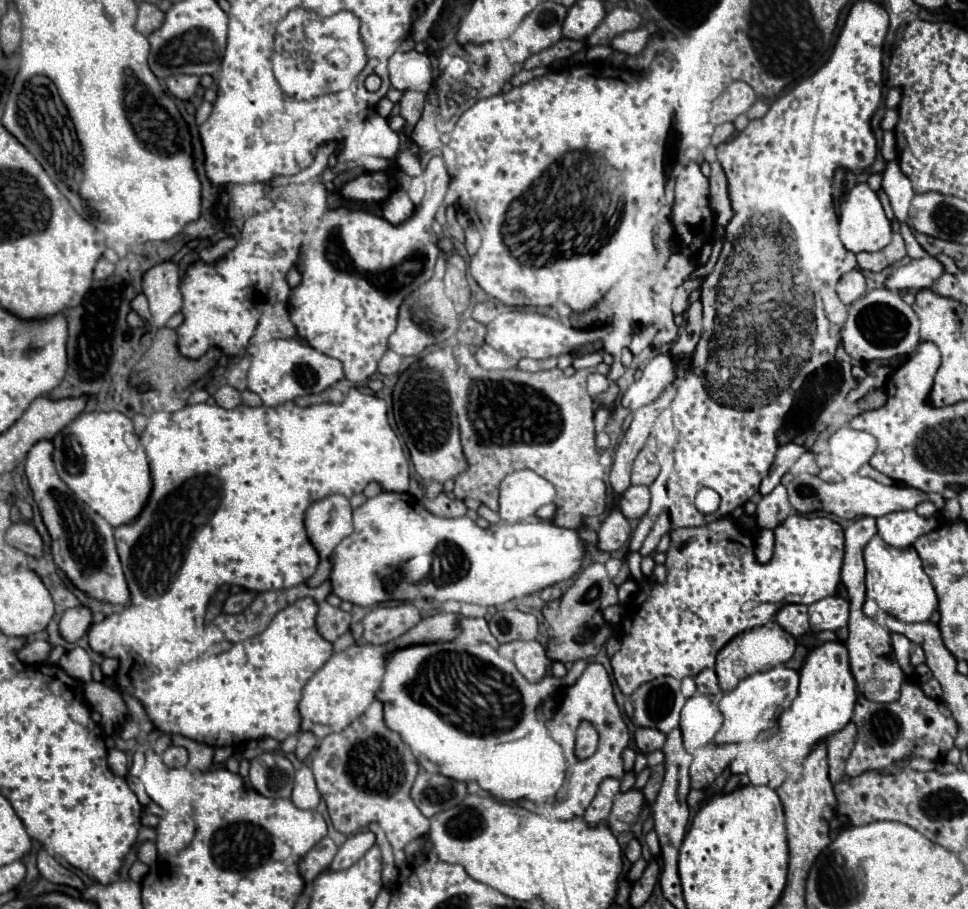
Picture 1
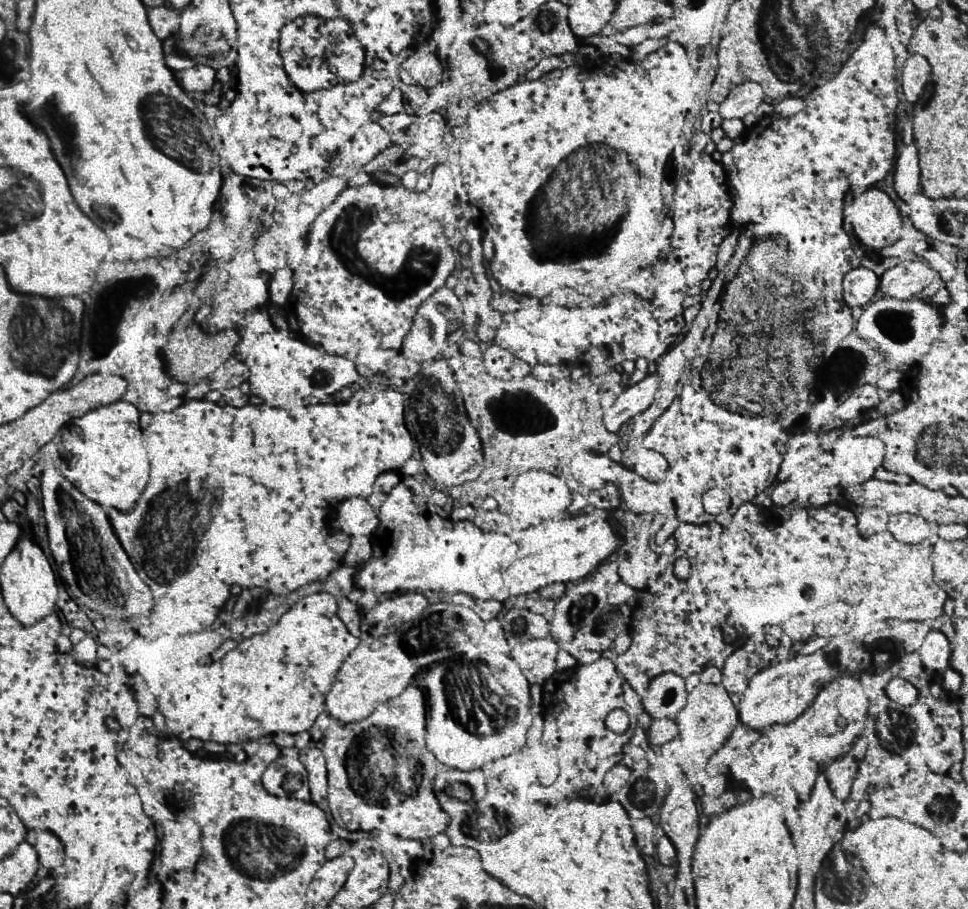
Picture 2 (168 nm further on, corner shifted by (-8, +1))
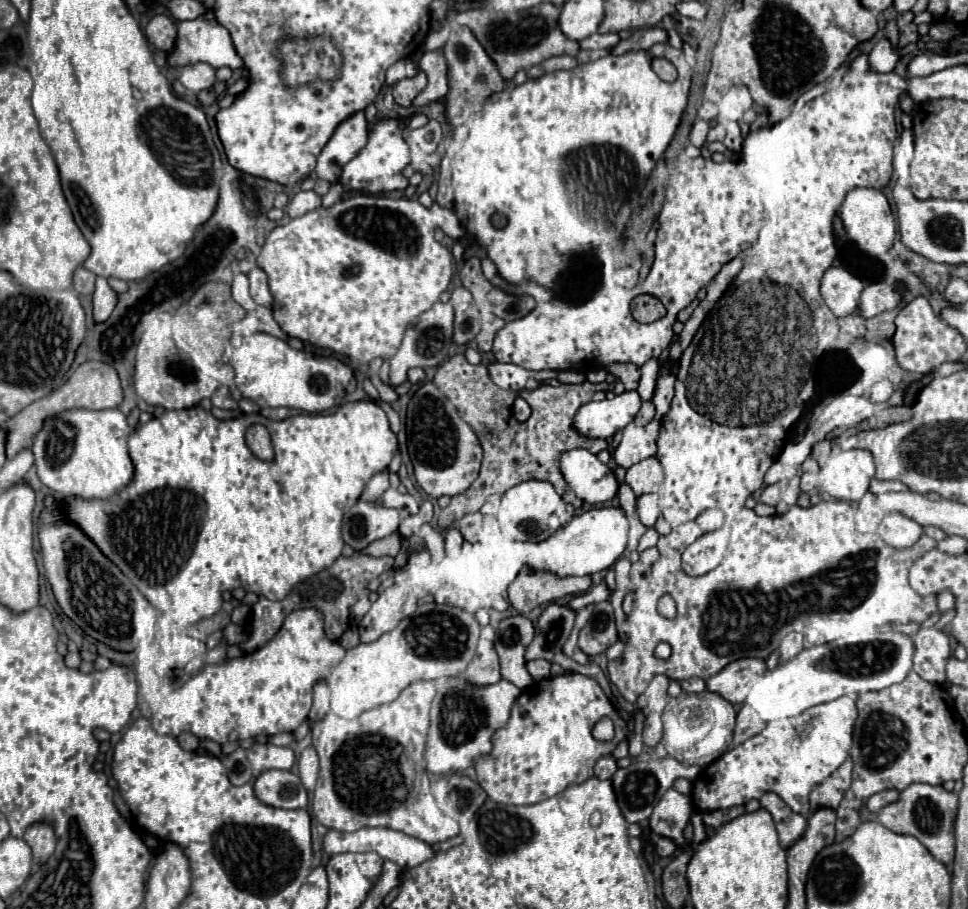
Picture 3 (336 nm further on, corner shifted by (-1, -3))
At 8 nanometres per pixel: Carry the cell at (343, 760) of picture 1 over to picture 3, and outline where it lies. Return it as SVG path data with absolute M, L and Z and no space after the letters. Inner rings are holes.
M418 681L406 687L396 701L370 709L356 719L338 719L328 713L312 725L314 749L320 757L320 777L312 797L312 811L324 827L336 831L388 827L430 845L458 835L458 823L438 809L430 793L424 763L434 695L434 681Z

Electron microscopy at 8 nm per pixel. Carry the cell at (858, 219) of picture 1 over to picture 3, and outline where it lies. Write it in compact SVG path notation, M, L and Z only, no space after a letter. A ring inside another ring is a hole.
M852 189L846 193L842 205L840 205L840 219L844 223L844 229L848 237L868 255L880 257L884 255L896 237L896 223L888 205L888 199L878 189Z

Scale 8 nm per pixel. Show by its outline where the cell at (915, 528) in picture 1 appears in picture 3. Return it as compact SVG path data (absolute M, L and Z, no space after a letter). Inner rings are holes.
M888 513L880 527L878 527L878 535L890 545L890 547L912 547L920 535L922 535L924 527L918 525L914 519L904 517L902 513Z

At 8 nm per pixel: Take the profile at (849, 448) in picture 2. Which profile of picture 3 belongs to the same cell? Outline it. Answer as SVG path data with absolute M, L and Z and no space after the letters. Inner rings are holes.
M852 449L830 457L820 471L822 489L834 499L860 501L874 477L874 461L868 451Z

